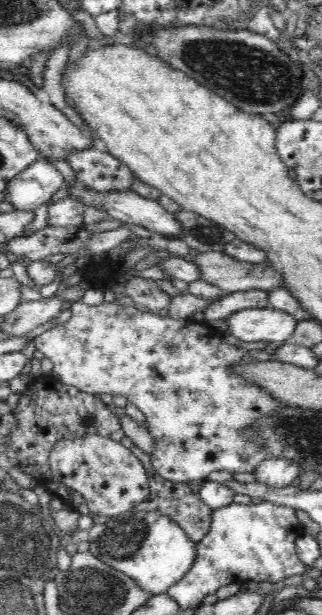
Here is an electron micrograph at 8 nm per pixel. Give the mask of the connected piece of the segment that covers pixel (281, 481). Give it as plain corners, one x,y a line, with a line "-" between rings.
273,455
261,461
253,475
257,483
279,489
289,486
301,473
302,469
298,463

